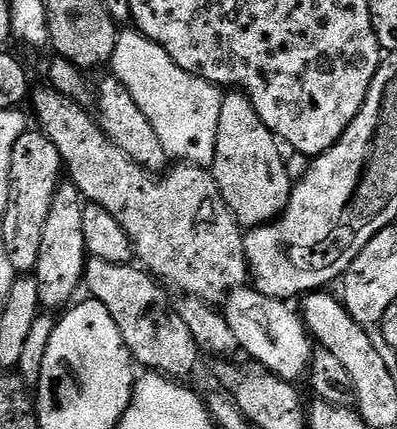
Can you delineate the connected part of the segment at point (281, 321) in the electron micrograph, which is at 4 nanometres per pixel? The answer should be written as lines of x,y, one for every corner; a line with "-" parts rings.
243,288
226,295
224,313
228,328
232,328
239,347
247,350
261,369
270,371
286,382
297,383
298,377
301,374
303,377
310,369
312,335
306,329
301,313
290,306
293,305
289,301
264,296
253,288

